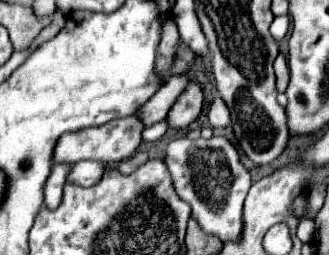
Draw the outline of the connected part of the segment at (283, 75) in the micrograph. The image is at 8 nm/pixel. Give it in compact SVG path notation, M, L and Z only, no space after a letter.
M279 54L275 60L275 76L277 76L277 90L285 92L287 84L289 84L289 66L287 66L287 58L283 54Z

